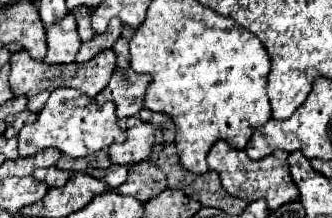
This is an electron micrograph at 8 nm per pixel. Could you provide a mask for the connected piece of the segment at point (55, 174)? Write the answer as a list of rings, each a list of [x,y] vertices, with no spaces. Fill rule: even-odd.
[[[51,166],[51,168],[47,168],[45,184],[47,184],[49,188],[51,188],[51,186],[59,188],[59,186],[65,186],[65,184],[67,184],[69,176],[71,176],[71,172],[69,172],[69,170],[59,170],[57,166]]]

